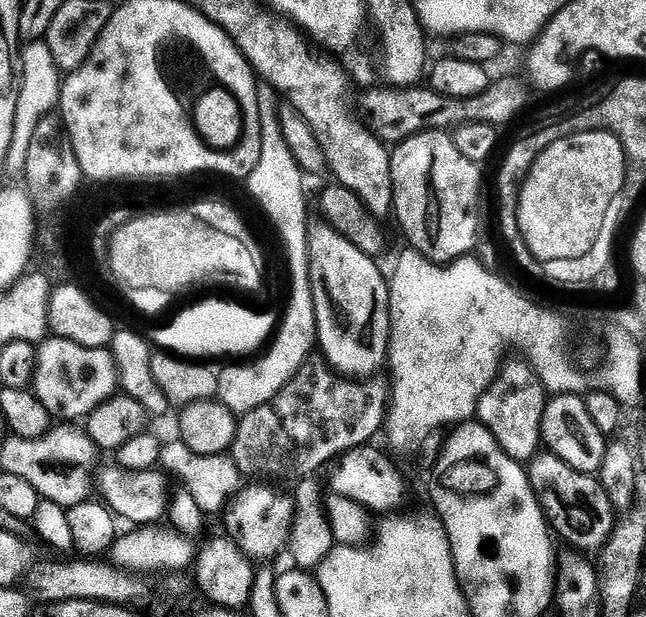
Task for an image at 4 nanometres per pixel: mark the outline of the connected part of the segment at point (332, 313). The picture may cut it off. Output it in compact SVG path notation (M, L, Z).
M326 222L309 223L308 226L308 277L312 287L312 297L314 298L314 314L316 315L316 338L318 341L319 351L325 360L328 361L328 367L333 372L344 378L368 378L371 377L381 365L384 366L388 358L388 346L392 343L392 319L390 318L390 298L388 297L388 280L380 273L380 268L376 265L377 261L371 256L367 256L354 242L342 238Z

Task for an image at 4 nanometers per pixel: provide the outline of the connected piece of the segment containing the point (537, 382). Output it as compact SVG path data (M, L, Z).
M523 359L505 363L497 372L492 385L482 394L476 407L475 419L490 430L496 439L496 445L512 460L531 462L536 459L542 448L540 431L542 430L542 414L549 397L538 374Z

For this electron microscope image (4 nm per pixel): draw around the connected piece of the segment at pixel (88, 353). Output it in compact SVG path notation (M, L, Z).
M52 336L36 350L34 391L54 418L64 422L83 421L94 409L102 406L102 402L117 395L118 377L111 351L108 348L78 346L78 342Z

